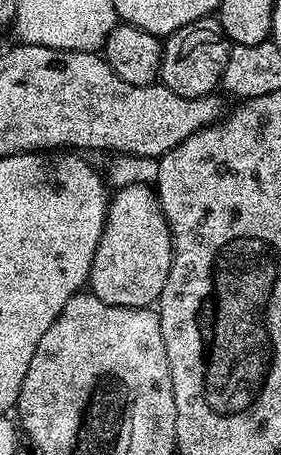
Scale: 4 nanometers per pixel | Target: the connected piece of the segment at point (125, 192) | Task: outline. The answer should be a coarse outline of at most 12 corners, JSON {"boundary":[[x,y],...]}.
{"boundary":[[141,184],[110,199],[90,293],[154,307],[171,225]]}

